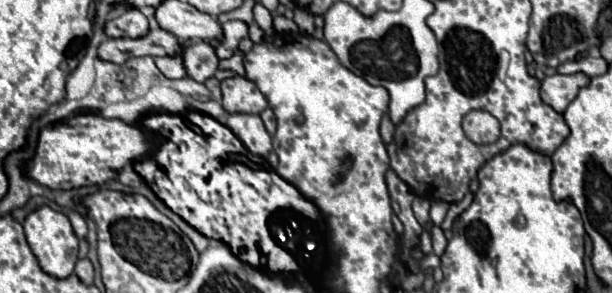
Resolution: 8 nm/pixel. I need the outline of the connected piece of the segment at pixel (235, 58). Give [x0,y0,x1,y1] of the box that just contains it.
[220,52,244,76]

